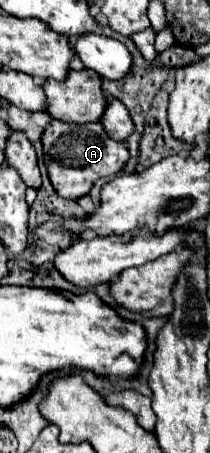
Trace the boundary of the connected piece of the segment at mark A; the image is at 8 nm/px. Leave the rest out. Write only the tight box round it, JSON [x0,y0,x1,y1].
[42,97,134,201]

